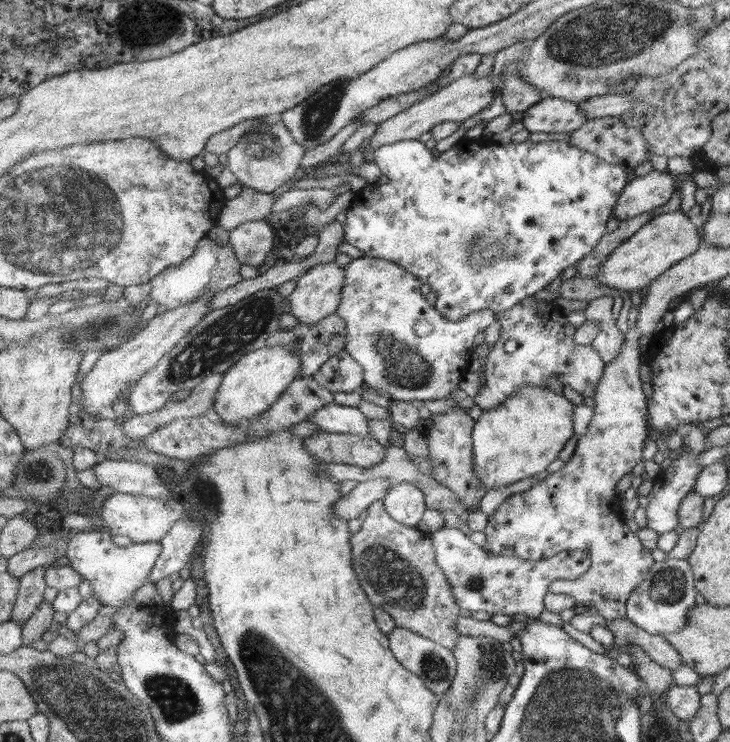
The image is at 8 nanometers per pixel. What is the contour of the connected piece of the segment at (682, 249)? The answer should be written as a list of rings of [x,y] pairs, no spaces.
[[[680,210],[660,214],[616,247],[600,265],[595,278],[606,288],[626,292],[640,290],[664,274],[666,269],[694,254],[702,245],[700,230],[696,229],[687,215]]]

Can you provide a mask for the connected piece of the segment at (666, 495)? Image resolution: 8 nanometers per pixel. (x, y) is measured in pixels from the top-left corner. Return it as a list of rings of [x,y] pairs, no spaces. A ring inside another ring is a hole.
[[[678,424],[675,433],[682,436],[684,444],[681,447],[681,453],[673,460],[670,467],[665,471],[653,470],[653,488],[648,496],[649,504],[646,508],[647,527],[656,530],[659,535],[674,531],[674,528],[680,524],[678,521],[678,508],[680,500],[686,497],[697,484],[700,471],[703,466],[700,465],[699,457],[711,448],[707,432],[699,428],[699,424]]]

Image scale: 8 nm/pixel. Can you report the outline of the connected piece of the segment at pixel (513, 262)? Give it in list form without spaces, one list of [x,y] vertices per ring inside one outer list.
[[[466,136],[461,146],[454,146],[447,156],[436,158],[432,149],[422,140],[403,140],[396,144],[386,144],[375,152],[375,161],[381,166],[389,178],[388,183],[369,183],[366,190],[356,194],[356,198],[347,210],[346,240],[365,253],[366,257],[382,258],[396,261],[421,277],[438,292],[436,305],[448,319],[462,321],[466,316],[477,310],[502,312],[517,306],[521,300],[529,298],[548,286],[561,272],[574,262],[583,259],[604,236],[608,220],[612,217],[614,204],[628,184],[628,169],[622,165],[610,164],[591,152],[580,150],[566,141],[532,142],[526,139],[520,143],[501,145],[489,139],[472,139]]]

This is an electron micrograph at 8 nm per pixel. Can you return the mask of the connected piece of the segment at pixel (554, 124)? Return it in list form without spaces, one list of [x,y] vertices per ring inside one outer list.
[[[546,97],[523,113],[522,122],[529,132],[570,132],[580,128],[588,117],[575,102]]]

